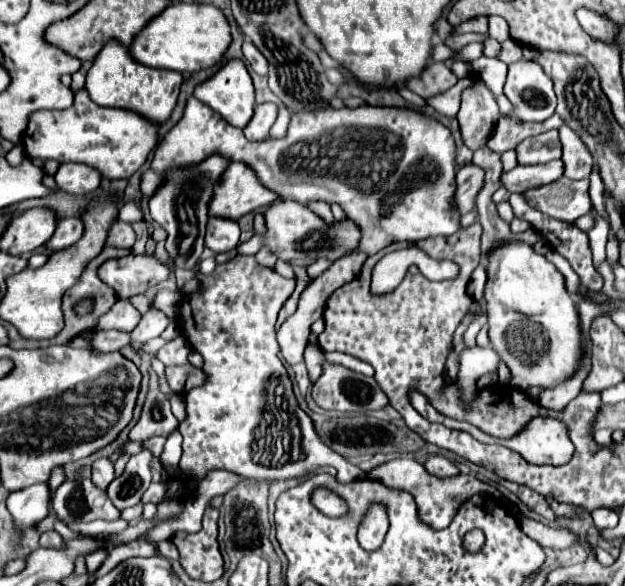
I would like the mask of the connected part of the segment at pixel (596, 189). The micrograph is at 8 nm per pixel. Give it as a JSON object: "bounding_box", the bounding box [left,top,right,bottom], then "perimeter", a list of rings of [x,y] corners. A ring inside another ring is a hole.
{"bounding_box":[590,168,608,220],"perimeter":[[[592,168],[592,172],[590,172],[590,198],[592,198],[594,208],[608,220],[608,216],[606,216],[606,212],[604,212],[602,192],[604,192],[604,184],[602,184],[602,180],[600,180],[600,172],[598,172],[598,168]]]}

